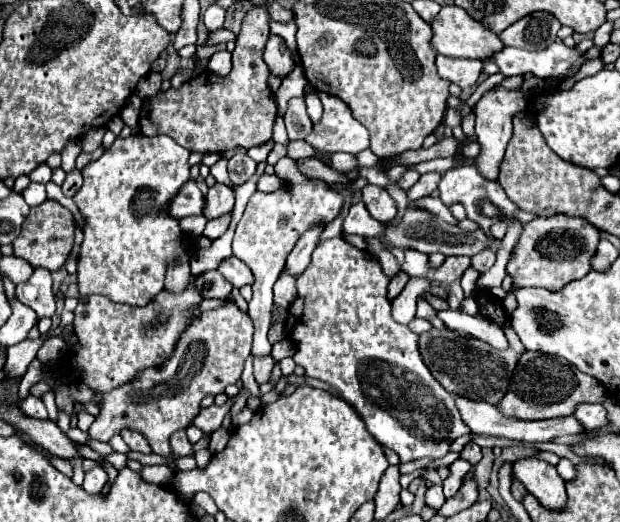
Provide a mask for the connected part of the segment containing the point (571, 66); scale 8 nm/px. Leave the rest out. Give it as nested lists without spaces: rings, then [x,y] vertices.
[[[554,41],[544,51],[526,51],[518,47],[504,47],[502,51],[490,57],[492,63],[500,67],[500,73],[506,77],[534,73],[540,79],[556,79],[572,73],[584,63],[582,53],[574,47],[566,47],[560,41]]]

